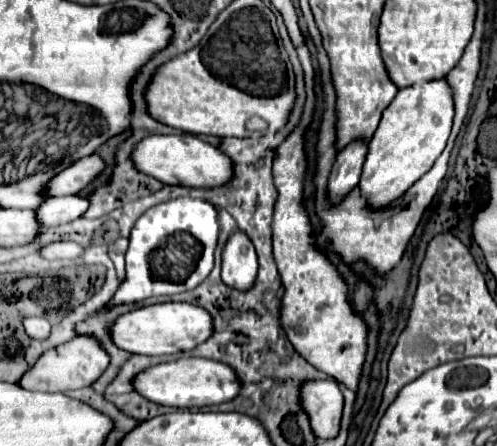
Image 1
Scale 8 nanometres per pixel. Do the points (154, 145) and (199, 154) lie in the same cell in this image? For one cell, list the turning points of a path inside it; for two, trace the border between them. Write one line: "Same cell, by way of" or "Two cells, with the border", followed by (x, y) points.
Same cell, by way of (179, 153)

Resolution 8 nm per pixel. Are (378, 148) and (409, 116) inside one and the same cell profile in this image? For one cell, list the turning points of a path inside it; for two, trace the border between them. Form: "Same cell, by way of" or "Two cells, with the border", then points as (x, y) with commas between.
Same cell, by way of (392, 130)

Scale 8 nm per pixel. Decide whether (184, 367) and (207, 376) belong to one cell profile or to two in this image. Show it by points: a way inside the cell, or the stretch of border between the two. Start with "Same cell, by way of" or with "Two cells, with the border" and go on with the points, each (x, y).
Same cell, by way of (198, 366)

